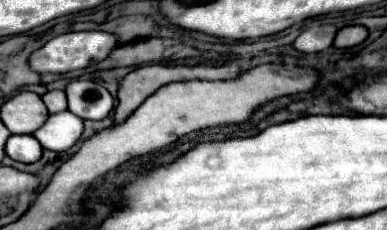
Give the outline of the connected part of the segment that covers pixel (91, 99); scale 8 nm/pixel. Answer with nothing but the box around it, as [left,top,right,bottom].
[65,80,113,120]

